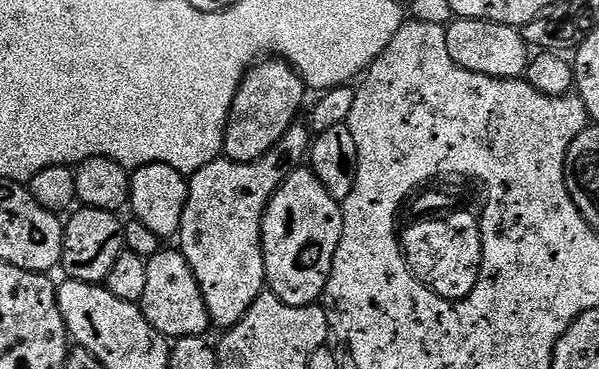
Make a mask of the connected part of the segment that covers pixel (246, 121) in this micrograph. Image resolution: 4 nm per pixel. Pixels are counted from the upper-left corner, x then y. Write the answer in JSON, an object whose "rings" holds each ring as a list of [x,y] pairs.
{"rings":[[[264,59],[252,66],[236,92],[228,112],[223,156],[230,161],[250,163],[273,149],[297,120],[304,105],[306,86],[296,70],[283,59]]]}

